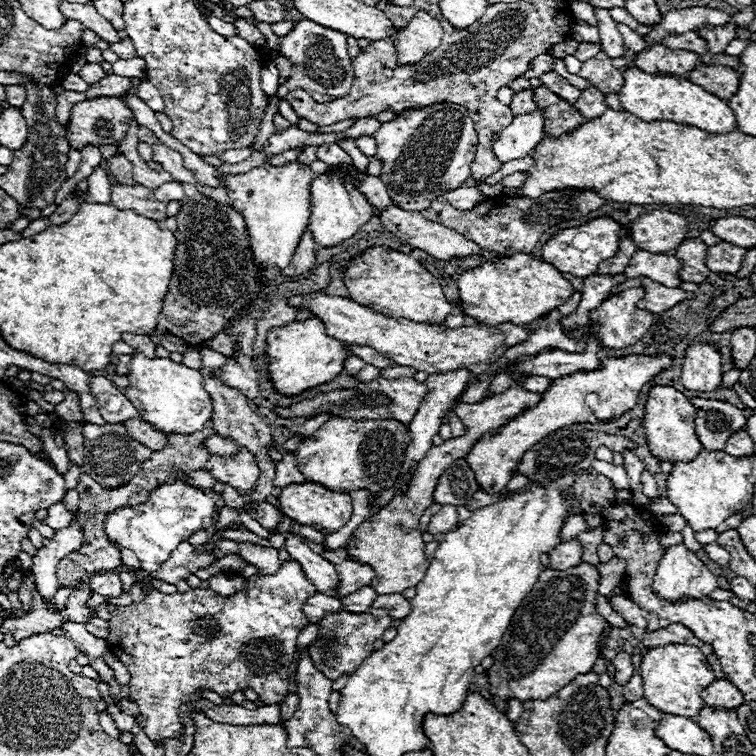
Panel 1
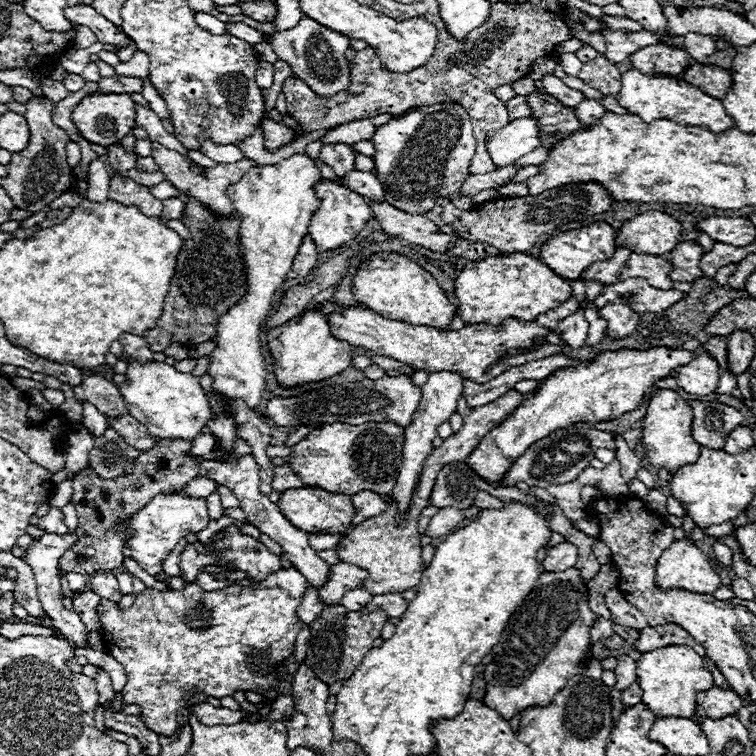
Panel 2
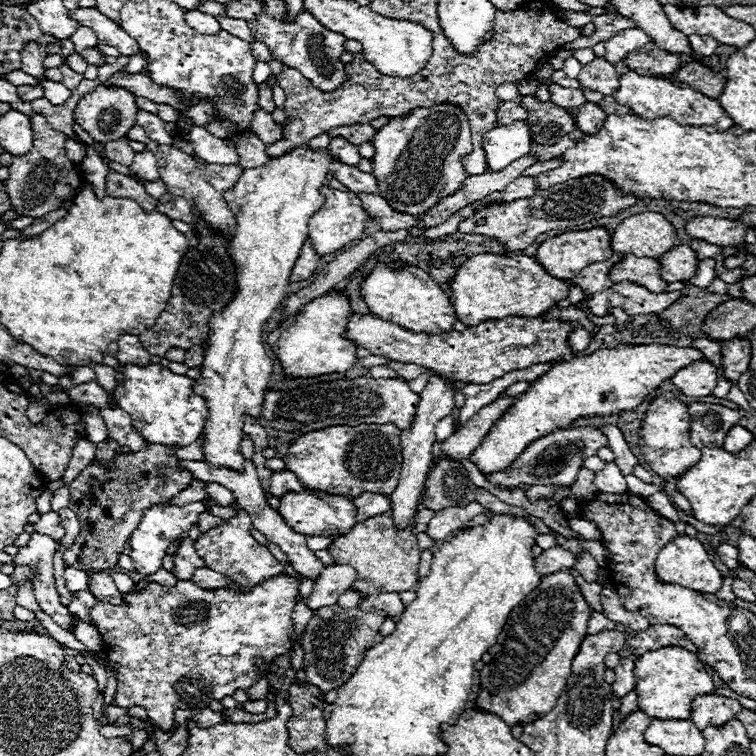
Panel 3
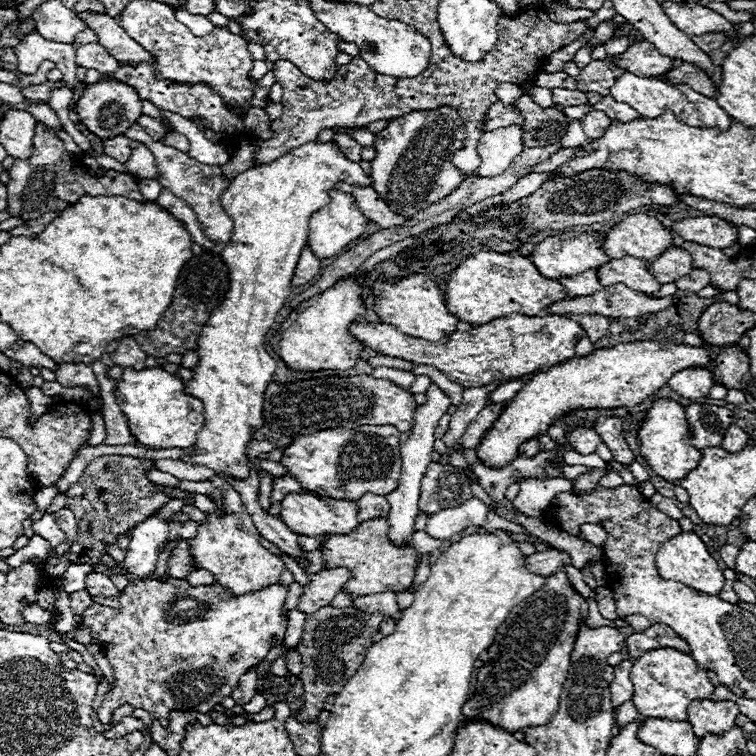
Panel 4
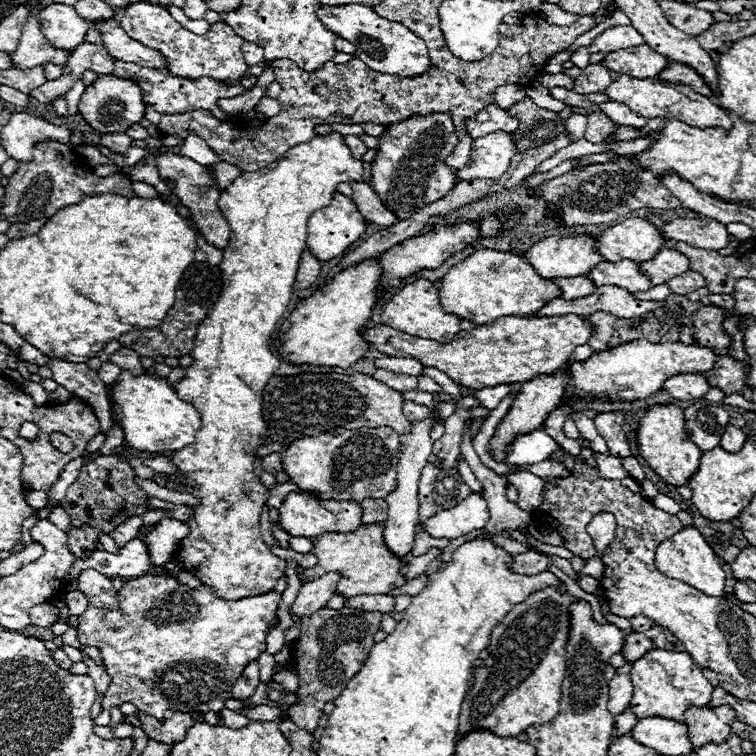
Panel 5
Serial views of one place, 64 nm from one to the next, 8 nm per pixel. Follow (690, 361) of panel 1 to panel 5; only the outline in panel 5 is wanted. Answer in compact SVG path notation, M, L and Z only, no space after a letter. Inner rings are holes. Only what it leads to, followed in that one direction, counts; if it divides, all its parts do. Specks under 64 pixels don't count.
M676 374L666 380L662 390L676 400L694 400L702 398L710 390L710 384L706 382L706 376L700 374Z

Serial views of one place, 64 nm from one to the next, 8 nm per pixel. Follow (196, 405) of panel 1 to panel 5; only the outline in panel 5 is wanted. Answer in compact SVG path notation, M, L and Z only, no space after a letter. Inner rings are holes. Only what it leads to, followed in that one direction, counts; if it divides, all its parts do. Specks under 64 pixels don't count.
M122 372L118 380L110 386L110 400L116 418L124 430L124 440L138 452L174 452L186 444L194 442L194 432L202 428L202 420L198 410L182 402L174 388L166 382L166 378L156 376L132 376L130 372Z

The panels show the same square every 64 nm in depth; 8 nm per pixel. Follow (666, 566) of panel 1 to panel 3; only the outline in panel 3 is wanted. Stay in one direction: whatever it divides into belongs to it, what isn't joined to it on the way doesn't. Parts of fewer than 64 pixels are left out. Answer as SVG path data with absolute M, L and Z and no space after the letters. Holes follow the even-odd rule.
M676 536L674 542L668 542L662 548L662 552L658 552L658 556L656 556L656 574L658 574L658 578L662 578L662 582L680 584L680 586L686 586L686 588L696 590L696 592L716 594L722 586L720 570L714 566L714 562L706 554L704 546L696 538L690 538L690 536Z

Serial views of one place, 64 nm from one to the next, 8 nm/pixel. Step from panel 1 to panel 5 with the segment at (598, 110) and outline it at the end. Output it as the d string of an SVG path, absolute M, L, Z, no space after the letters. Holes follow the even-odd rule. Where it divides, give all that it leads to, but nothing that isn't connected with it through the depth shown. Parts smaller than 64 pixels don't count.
M590 114L584 138L590 142L604 142L608 136L614 134L614 130L616 124L606 114Z

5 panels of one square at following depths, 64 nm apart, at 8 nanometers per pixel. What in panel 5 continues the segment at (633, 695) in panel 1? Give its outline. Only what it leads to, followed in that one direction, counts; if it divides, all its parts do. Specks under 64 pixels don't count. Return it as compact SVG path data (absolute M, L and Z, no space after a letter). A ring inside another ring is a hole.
M626 708L626 710L624 710L624 714L616 716L616 736L622 736L622 734L628 734L628 732L632 730L634 722L636 722L636 716L634 716L634 712Z

